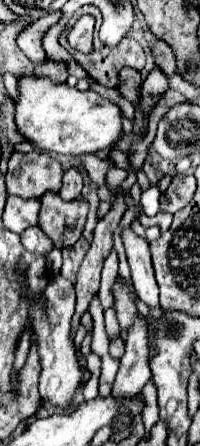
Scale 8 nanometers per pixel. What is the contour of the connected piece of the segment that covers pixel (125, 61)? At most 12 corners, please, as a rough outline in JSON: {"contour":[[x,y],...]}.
{"contour":[[67,34],[59,42],[99,84],[115,88],[123,66],[143,70],[145,52],[137,42],[109,48],[97,40],[93,52],[69,48]]}

